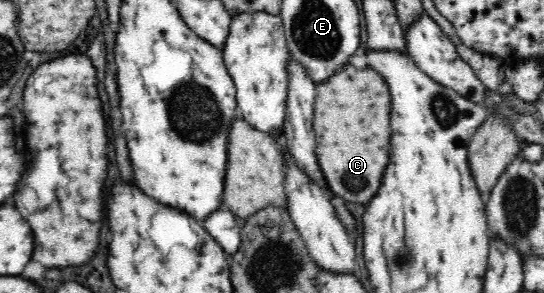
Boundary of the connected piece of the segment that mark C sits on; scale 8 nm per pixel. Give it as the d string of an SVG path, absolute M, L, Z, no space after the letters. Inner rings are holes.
M351 64L329 77L323 85L316 86L315 119L313 129L317 135L319 163L329 189L347 202L369 203L383 183L385 169L391 157L391 97L385 78L375 68L356 69Z

